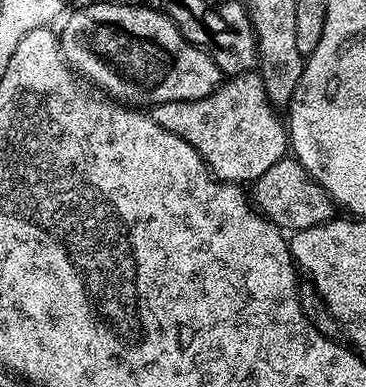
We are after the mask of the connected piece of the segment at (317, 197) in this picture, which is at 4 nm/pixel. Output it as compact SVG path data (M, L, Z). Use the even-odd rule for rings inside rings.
M296 158L277 160L252 184L252 203L277 228L293 234L335 219L336 205Z

